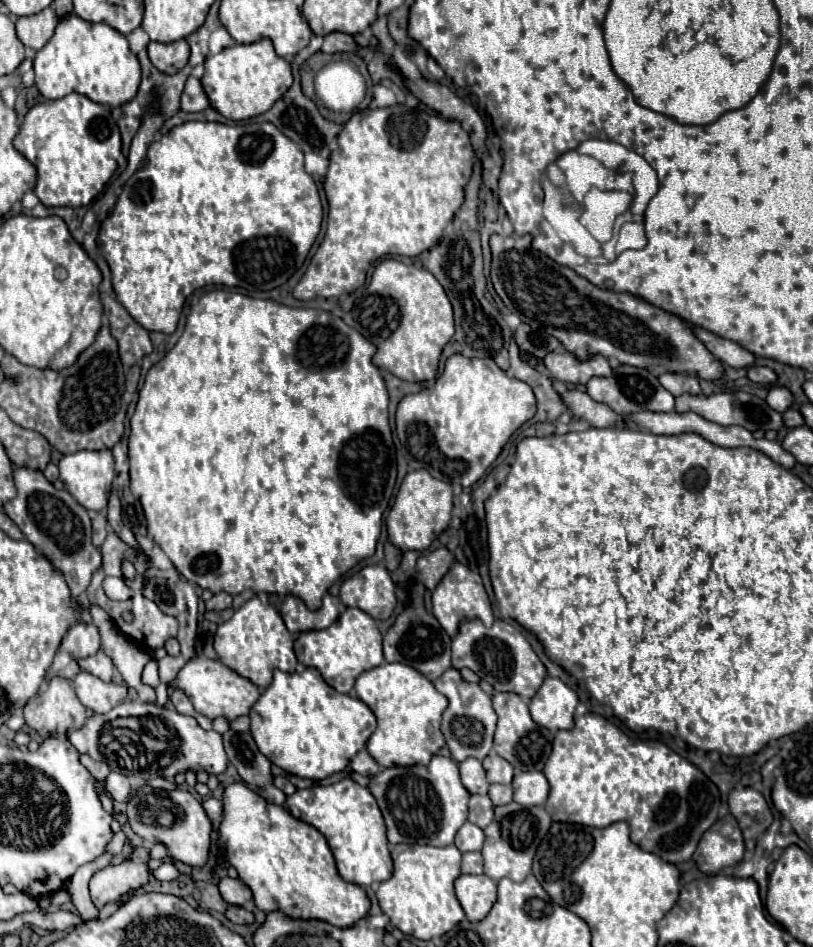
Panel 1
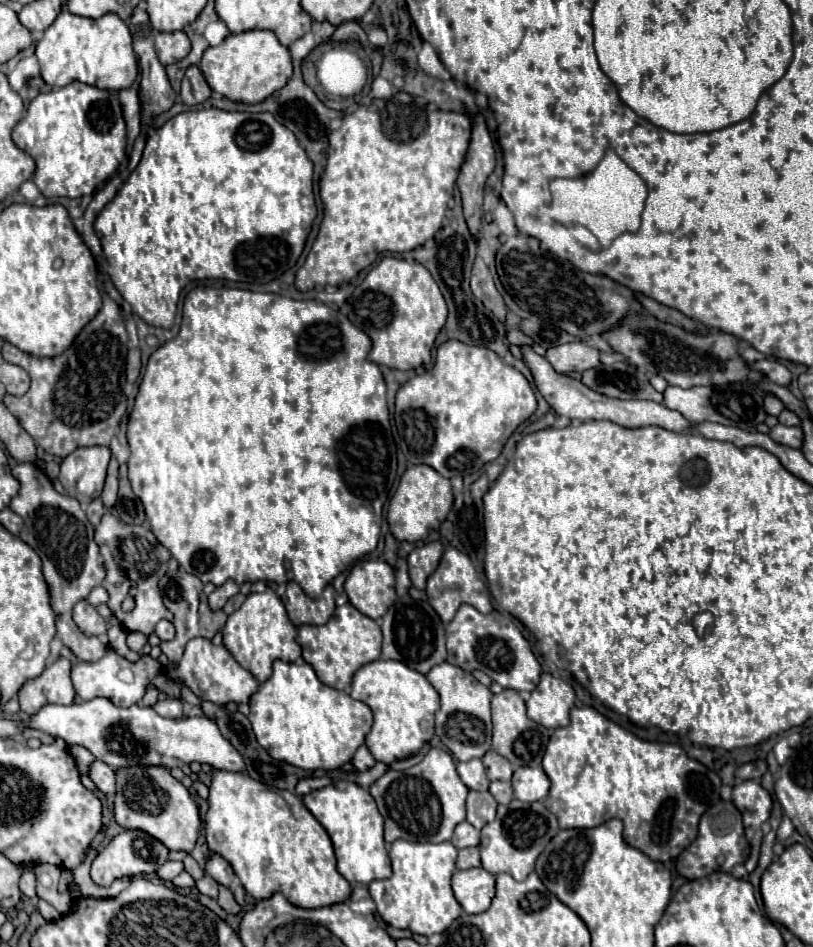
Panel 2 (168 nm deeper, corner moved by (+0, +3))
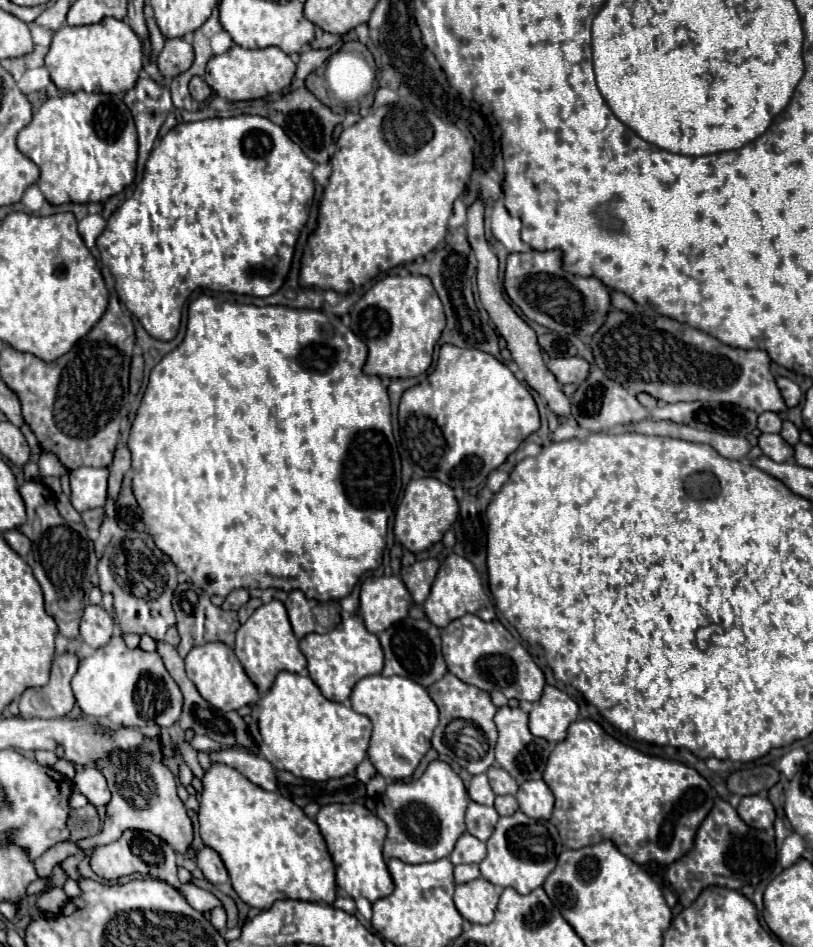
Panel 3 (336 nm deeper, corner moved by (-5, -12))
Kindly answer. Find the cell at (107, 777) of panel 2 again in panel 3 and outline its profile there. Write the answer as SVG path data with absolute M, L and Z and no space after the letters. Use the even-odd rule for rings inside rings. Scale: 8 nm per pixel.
M94 766L78 768L76 776L72 778L72 790L84 794L92 806L104 806L110 800L106 780L104 780L102 772Z

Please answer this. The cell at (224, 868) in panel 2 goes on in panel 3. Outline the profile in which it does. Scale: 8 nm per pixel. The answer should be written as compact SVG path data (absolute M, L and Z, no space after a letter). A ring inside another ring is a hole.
M202 846L202 850L196 852L196 862L208 882L212 882L212 884L228 882L228 872L226 872L220 856L212 848Z

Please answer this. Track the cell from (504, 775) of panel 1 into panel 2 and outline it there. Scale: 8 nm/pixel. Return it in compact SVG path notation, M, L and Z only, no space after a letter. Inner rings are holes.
M487 751L483 757L483 765L487 767L489 781L511 781L513 767L511 763L495 751Z

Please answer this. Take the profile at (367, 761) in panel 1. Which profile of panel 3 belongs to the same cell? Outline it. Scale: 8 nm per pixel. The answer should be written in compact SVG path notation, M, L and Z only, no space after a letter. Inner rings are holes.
M366 758L364 762L360 762L360 766L356 768L356 778L358 778L360 782L364 782L364 784L366 784L374 774L376 774L376 768L372 766L372 762L370 762L368 758Z

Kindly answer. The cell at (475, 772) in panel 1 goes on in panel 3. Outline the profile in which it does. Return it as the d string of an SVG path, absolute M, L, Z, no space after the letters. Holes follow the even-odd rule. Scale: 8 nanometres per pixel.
M476 774L472 778L470 788L468 788L468 796L470 796L470 800L474 800L478 804L484 804L484 806L492 806L494 804L496 794L492 792L486 774Z

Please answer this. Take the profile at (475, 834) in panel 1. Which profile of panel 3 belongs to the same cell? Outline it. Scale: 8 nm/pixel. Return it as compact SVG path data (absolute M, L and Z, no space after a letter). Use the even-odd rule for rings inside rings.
M464 832L458 838L458 842L450 854L450 860L452 860L452 864L472 864L472 862L478 864L484 860L484 856L486 856L486 844L480 842L478 838L474 838L472 834Z

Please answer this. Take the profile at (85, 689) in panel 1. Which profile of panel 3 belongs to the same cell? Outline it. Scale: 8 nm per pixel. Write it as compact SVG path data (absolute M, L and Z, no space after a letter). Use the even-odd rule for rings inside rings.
M114 634L106 646L80 660L72 678L72 690L86 716L108 718L116 726L144 728L148 722L154 722L160 728L168 728L182 712L182 692L164 668L160 656L156 652L144 652L142 648L128 648L120 634Z

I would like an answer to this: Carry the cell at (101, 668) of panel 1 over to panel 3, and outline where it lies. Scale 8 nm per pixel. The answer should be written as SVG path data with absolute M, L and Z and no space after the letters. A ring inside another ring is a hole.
M38 480L24 482L24 486L20 486L20 494L28 514L28 522L20 530L32 540L32 552L26 556L26 562L42 586L46 610L56 620L58 630L66 638L76 638L78 636L76 624L80 624L82 608L88 602L88 594L92 590L90 576L96 572L96 562L98 562L92 540L88 538L84 524L66 522L58 514L54 506L56 504L54 494L42 482ZM70 602L78 602L78 604L70 606ZM70 608L74 610L70 612ZM58 618L72 618L72 620L58 620Z

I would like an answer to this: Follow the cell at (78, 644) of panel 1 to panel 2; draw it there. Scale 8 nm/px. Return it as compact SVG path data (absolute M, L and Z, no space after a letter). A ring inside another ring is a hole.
M79 601L75 605L73 621L79 627L79 631L85 633L87 637L99 637L99 635L107 633L107 621L87 601Z

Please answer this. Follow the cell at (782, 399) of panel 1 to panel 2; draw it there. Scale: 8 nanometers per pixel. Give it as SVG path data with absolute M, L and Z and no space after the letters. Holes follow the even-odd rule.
M767 395L765 397L765 409L767 409L767 415L775 415L777 417L785 409L785 405L775 395Z

